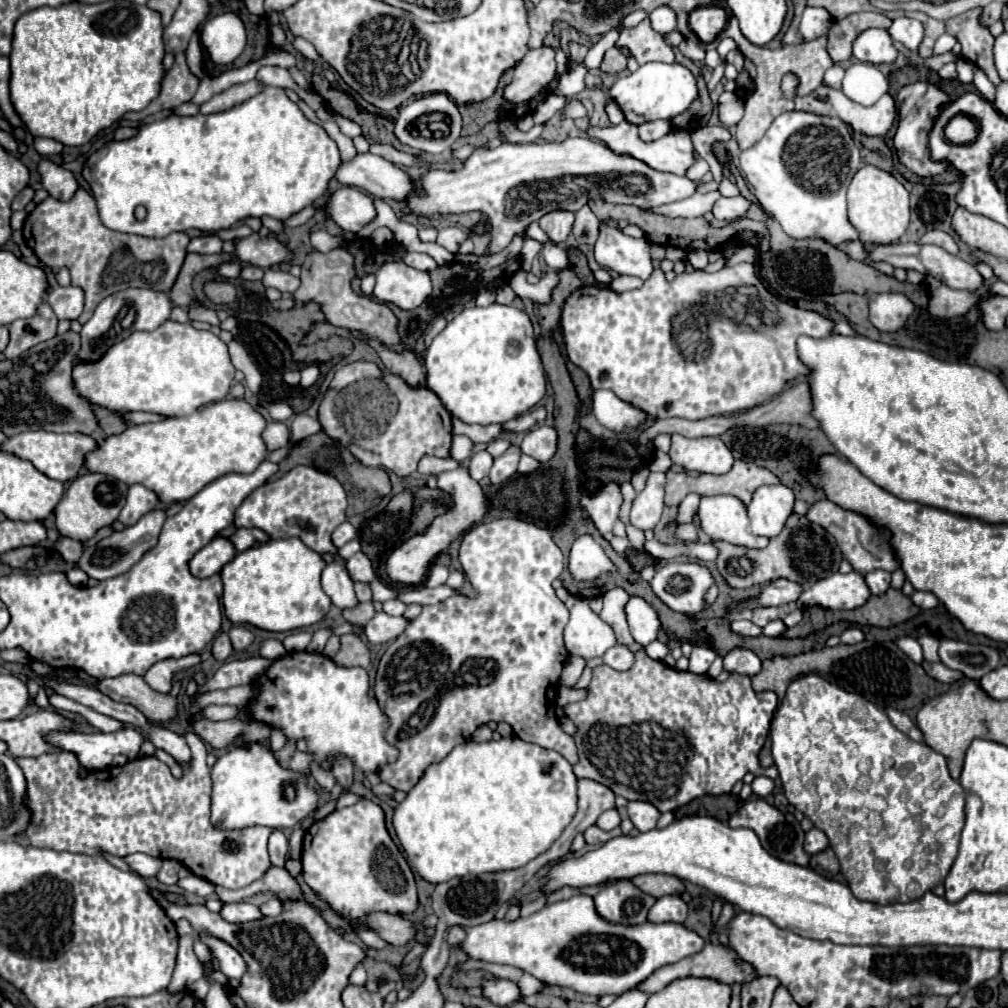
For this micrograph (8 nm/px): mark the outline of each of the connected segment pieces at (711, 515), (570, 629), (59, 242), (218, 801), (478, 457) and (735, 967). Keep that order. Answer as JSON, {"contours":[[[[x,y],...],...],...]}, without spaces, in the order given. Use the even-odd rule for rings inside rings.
{"contours":[[[[735,496],[701,498],[699,520],[703,532],[711,540],[721,540],[745,548],[765,548],[769,544],[763,536],[753,536],[747,530],[745,504]]],[[[579,598],[571,608],[571,618],[565,626],[565,648],[571,656],[579,656],[585,662],[600,657],[607,648],[615,646],[615,636],[587,604],[585,598]]],[[[79,188],[69,202],[59,202],[47,196],[41,204],[37,204],[25,220],[23,238],[43,266],[47,266],[51,272],[59,272],[63,266],[69,268],[71,284],[81,286],[85,290],[87,318],[79,318],[81,324],[91,318],[95,306],[103,298],[107,298],[107,294],[115,294],[125,288],[151,288],[169,292],[181,270],[189,244],[189,236],[185,232],[169,234],[163,240],[145,240],[143,236],[109,230],[97,214],[97,204],[93,196],[83,188]],[[113,254],[115,266],[109,266]],[[143,260],[147,264],[137,264]]],[[[267,744],[237,746],[223,754],[211,772],[213,778],[213,804],[211,820],[221,828],[245,828],[245,826],[267,826],[267,828],[293,828],[317,810],[319,794],[309,784],[307,776],[283,768],[273,750]],[[291,782],[297,790],[295,800],[287,800],[283,784]]],[[[483,450],[483,452],[477,452],[477,454],[471,456],[471,460],[467,464],[467,470],[469,470],[473,480],[481,480],[481,478],[485,478],[489,474],[491,464],[493,464],[493,458]]],[[[707,944],[705,950],[701,950],[699,954],[693,954],[693,956],[687,956],[675,964],[667,964],[659,970],[655,970],[647,980],[643,980],[639,986],[635,986],[637,990],[643,990],[647,994],[653,994],[653,992],[659,992],[661,988],[665,988],[669,982],[677,980],[677,978],[685,978],[685,976],[697,976],[697,978],[715,978],[719,982],[725,982],[725,984],[733,984],[733,982],[749,982],[751,978],[755,978],[755,970],[751,970],[751,964],[747,962],[737,962],[739,956],[733,952],[733,950],[727,950],[725,946],[713,946],[713,944]]]]}

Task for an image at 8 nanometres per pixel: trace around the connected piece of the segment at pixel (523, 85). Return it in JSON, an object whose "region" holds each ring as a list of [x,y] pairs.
{"region":[[[541,46],[529,50],[523,60],[515,66],[513,82],[504,89],[504,98],[512,104],[529,102],[555,78],[555,50]]]}

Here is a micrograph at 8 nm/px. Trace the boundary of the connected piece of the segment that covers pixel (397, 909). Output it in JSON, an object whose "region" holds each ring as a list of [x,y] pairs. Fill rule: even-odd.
{"region":[[[363,798],[353,806],[333,810],[327,818],[315,820],[313,826],[305,832],[303,840],[303,880],[307,886],[315,892],[315,896],[325,902],[337,916],[351,920],[351,930],[371,930],[369,926],[361,926],[361,918],[369,916],[371,912],[391,912],[391,914],[413,914],[419,906],[417,900],[417,884],[413,878],[413,872],[391,840],[387,828],[383,810],[379,804]]]}

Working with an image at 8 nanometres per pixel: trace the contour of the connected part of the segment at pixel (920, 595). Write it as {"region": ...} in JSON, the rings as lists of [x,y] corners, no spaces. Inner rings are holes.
{"region":[[[913,592],[913,602],[921,608],[921,610],[931,610],[939,604],[939,600],[935,598],[935,594],[931,592]]]}

